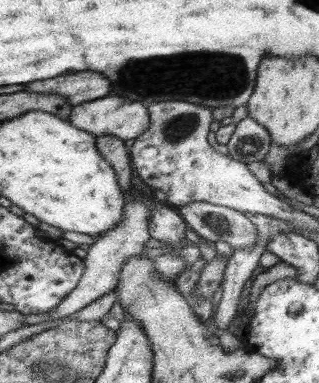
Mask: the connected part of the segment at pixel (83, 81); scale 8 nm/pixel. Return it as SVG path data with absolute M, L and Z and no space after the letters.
M70 73L64 77L54 77L52 81L34 81L30 85L24 85L24 91L36 91L36 93L60 93L66 95L72 107L78 103L92 103L100 101L100 97L106 97L112 91L110 81L102 73Z

